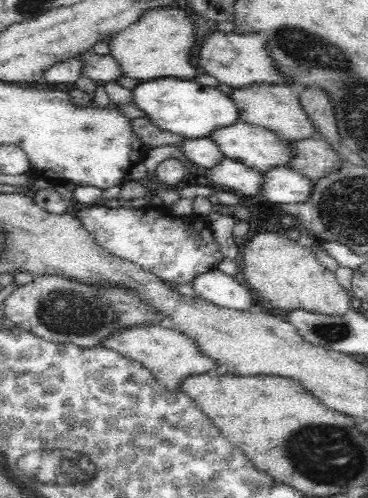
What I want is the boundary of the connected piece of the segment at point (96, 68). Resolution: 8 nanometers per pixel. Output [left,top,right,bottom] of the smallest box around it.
[74,49,123,84]

